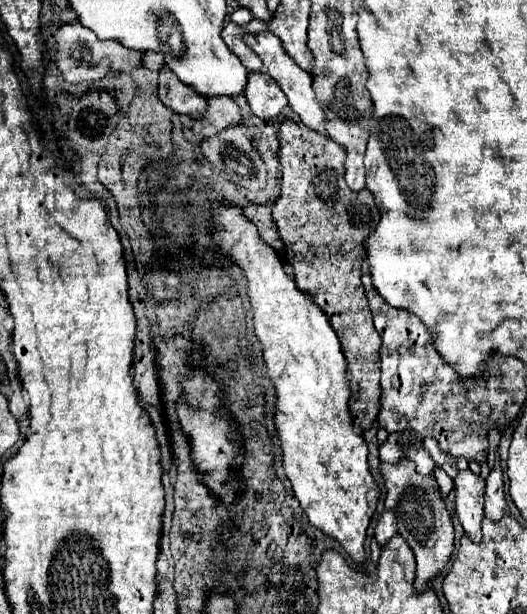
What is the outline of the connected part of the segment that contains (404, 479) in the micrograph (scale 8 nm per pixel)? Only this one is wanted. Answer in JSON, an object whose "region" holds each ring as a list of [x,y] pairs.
{"region":[[[401,458],[399,464],[381,462],[379,470],[381,470],[381,476],[385,478],[385,488],[387,488],[385,508],[391,508],[395,512],[399,534],[403,534],[407,538],[409,546],[415,552],[415,560],[417,560],[415,590],[421,592],[427,586],[427,582],[445,568],[445,564],[453,552],[451,514],[441,498],[435,474],[421,476],[417,472],[415,464],[411,464],[411,460],[407,460],[407,458]]]}

